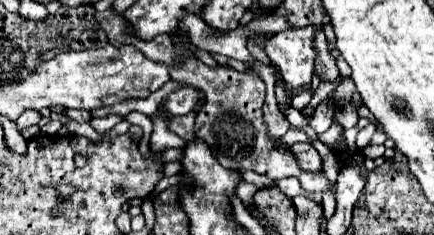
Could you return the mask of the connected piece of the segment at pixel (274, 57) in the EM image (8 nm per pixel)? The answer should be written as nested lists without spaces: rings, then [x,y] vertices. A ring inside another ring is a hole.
[[[284,30],[266,40],[264,52],[280,68],[286,88],[308,84],[314,72],[316,30]]]

